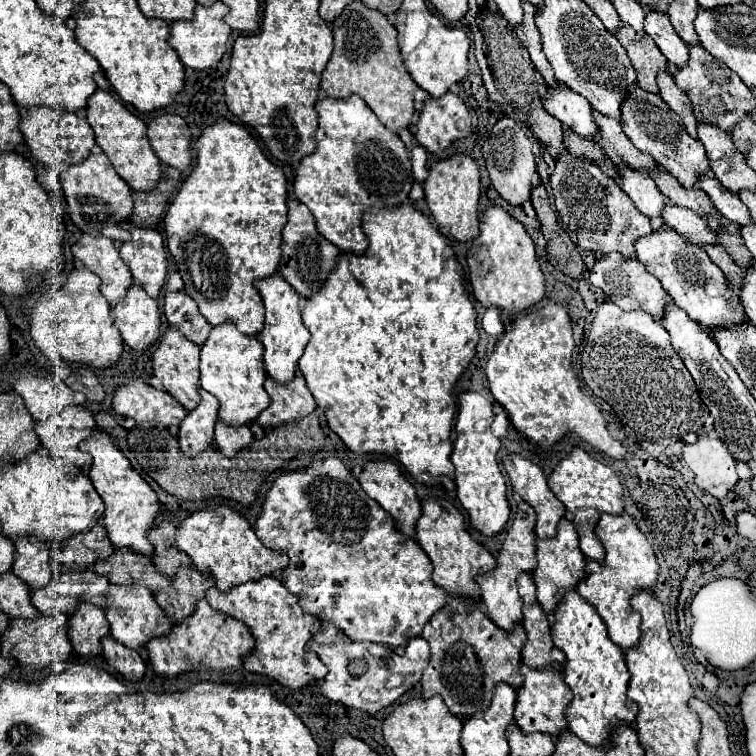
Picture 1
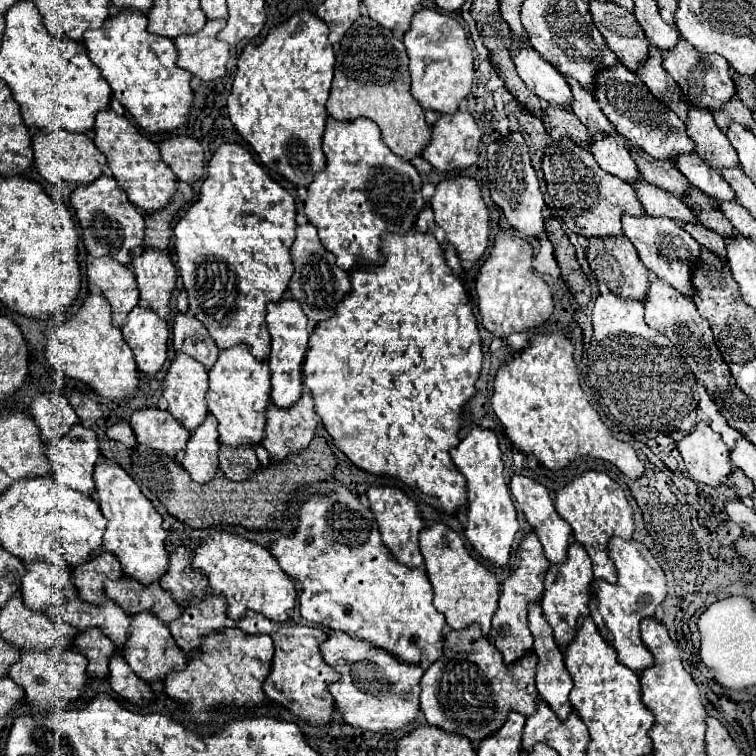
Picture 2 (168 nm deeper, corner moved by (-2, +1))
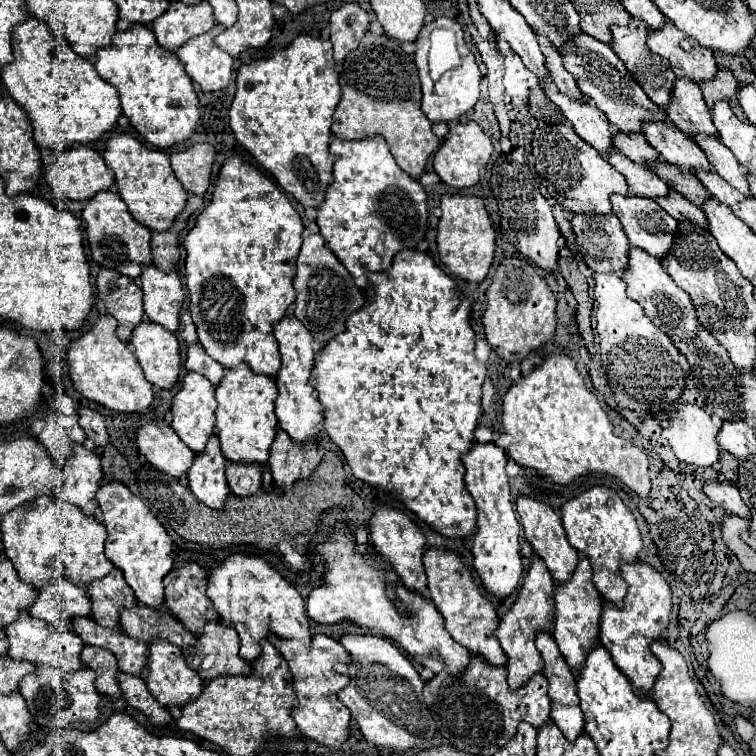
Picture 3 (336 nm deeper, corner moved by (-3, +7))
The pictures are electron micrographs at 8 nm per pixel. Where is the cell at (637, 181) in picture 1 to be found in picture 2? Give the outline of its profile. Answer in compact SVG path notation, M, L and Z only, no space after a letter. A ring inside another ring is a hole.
M613 136L599 138L591 144L589 150L595 156L597 164L609 174L621 178L627 184L637 184L641 180L637 164L631 158L631 152L625 146L623 138L613 138Z

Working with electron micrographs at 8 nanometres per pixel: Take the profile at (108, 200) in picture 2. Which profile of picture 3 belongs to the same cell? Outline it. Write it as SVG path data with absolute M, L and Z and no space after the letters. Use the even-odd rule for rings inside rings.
M108 190L108 192L98 192L92 200L86 202L86 208L82 212L86 220L86 238L90 244L90 254L94 262L98 262L102 268L116 270L128 278L138 278L142 274L142 266L152 264L152 250L150 250L150 236L152 232L132 220L126 204L122 198Z

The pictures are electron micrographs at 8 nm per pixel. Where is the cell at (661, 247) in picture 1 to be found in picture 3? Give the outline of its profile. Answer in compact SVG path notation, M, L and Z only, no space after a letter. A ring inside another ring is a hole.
M612 194L610 202L612 202L612 212L618 216L622 230L628 236L632 246L642 248L656 258L662 258L662 256L668 254L668 248L672 246L672 240L674 240L674 234L676 234L676 228L678 228L678 220L668 216L668 212L664 212L650 198L640 198L640 196L634 196L634 194L626 194L626 196Z

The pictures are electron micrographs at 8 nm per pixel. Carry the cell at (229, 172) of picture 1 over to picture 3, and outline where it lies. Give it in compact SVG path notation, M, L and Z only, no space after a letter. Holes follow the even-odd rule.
M232 156L230 160L226 160L226 164L222 166L220 170L220 176L218 176L218 182L214 186L214 194L212 194L212 204L208 204L204 208L204 212L196 218L196 226L188 232L188 236L184 238L184 248L186 248L186 284L188 284L188 290L190 290L190 316L196 324L196 332L198 332L198 338L200 338L200 344L204 348L204 352L208 352L208 356L212 356L216 362L220 362L224 368L236 368L240 362L246 362L254 374L264 374L264 376L270 376L270 378L276 378L278 370L280 370L280 352L278 352L278 344L276 344L276 338L272 334L272 326L276 322L280 322L290 304L296 300L296 292L294 292L294 276L296 276L296 258L298 258L298 252L300 252L300 244L302 244L302 220L298 216L298 212L292 208L290 200L286 198L286 194L274 186L274 182L262 174L260 170L256 170L252 164L244 162L242 158L238 156Z

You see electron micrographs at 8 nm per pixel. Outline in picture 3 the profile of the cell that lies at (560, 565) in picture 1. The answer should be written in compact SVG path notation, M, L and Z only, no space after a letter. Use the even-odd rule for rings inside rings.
M582 558L574 570L574 576L568 584L556 586L556 618L554 618L554 640L566 658L566 664L572 672L580 672L590 650L600 644L600 614L602 614L602 598L592 582L592 568L588 558Z

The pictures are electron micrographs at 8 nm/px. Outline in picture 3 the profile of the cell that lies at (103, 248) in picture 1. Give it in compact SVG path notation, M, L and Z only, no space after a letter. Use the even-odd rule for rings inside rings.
M100 270L96 288L108 314L118 320L118 338L128 344L134 328L144 320L142 290L128 276L114 270Z

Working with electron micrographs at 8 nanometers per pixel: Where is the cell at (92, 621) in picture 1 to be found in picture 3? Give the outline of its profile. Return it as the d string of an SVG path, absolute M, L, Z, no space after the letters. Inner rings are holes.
M86 646L80 654L80 660L86 668L96 672L96 690L108 698L120 698L120 688L118 688L118 664L112 652L104 652L104 648L92 648Z

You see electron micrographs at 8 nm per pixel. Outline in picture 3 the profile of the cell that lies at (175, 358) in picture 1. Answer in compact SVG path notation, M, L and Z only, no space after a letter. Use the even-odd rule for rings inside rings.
M188 372L186 378L182 380L182 388L178 390L172 402L172 416L174 416L172 428L194 454L204 452L208 438L214 434L214 424L216 424L214 412L216 412L216 398L214 398L212 384L208 384L204 376L196 376L196 372Z

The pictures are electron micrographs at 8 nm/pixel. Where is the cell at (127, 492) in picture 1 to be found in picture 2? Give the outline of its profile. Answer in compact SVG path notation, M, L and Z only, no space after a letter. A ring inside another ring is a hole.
M103 458L101 464L95 466L93 480L95 480L95 490L97 490L103 516L107 518L103 546L119 558L123 572L127 576L143 584L157 582L169 564L169 554L165 550L167 530L161 526L163 516L155 510L153 502L149 502L143 496L139 484L119 466L119 462Z

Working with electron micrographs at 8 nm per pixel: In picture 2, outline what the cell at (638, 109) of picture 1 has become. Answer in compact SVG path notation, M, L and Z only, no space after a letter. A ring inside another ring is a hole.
M621 62L619 66L611 66L611 70L603 70L603 78L599 78L599 90L595 90L593 96L599 102L601 110L605 110L617 132L647 154L669 162L673 162L681 154L695 154L695 142L685 134L685 124L679 120L679 116L671 108L661 104L651 94L651 90L643 86L641 78L629 72Z

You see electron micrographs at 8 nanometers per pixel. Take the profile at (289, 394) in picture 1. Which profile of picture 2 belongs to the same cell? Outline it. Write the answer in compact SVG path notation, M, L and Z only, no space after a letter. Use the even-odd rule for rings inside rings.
M305 392L291 408L279 408L273 402L269 404L271 406L265 410L265 438L261 444L273 460L283 460L289 452L303 450L315 434L313 398Z

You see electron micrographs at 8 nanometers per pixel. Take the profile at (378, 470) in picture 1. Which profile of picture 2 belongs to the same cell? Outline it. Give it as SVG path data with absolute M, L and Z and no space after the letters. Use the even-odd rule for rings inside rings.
M371 486L367 490L367 496L369 496L369 506L375 512L383 542L391 550L391 554L405 566L423 568L423 556L419 552L419 532L423 528L423 520L417 502L397 486Z

